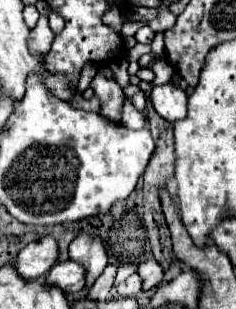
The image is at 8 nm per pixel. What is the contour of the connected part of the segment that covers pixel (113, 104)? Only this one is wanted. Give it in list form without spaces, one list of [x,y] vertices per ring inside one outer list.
[[[100,73],[92,79],[90,87],[92,87],[94,95],[100,97],[100,101],[102,101],[100,115],[108,117],[110,121],[120,121],[120,111],[122,111],[122,103],[124,103],[122,87],[114,79],[104,77]]]

